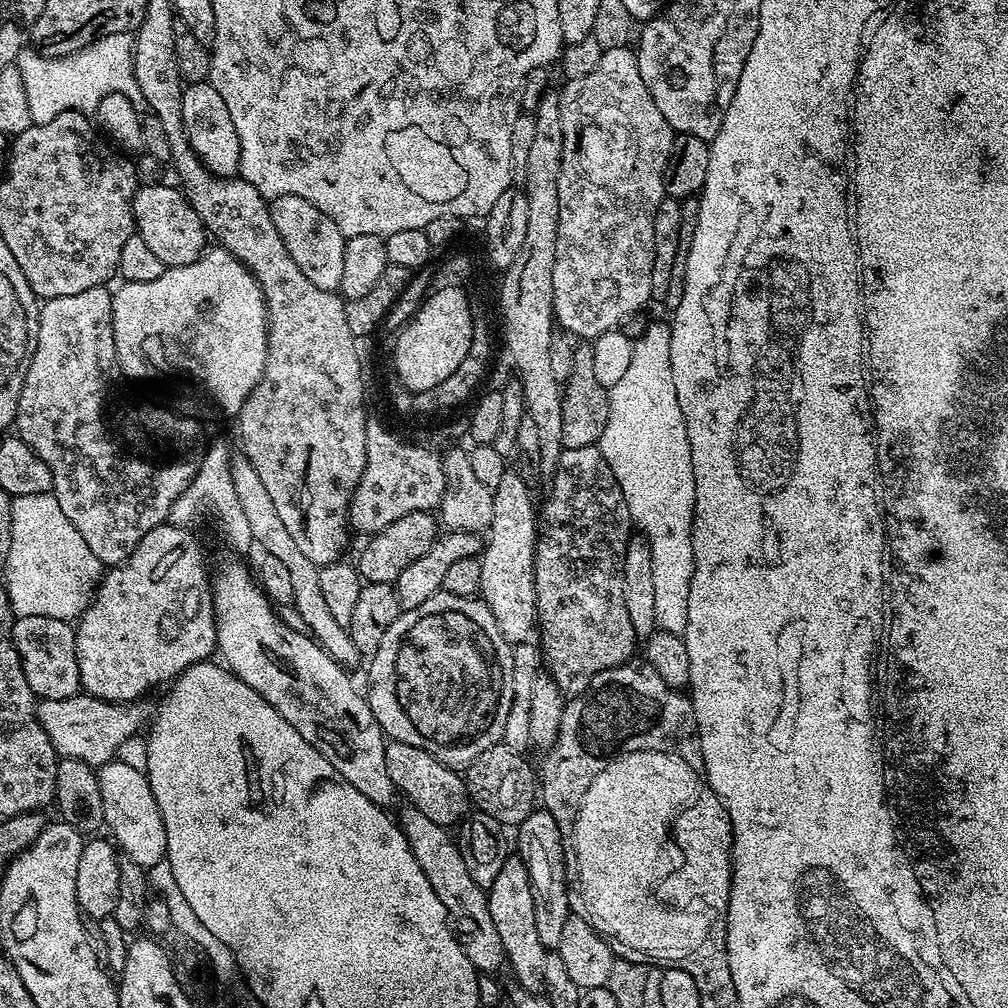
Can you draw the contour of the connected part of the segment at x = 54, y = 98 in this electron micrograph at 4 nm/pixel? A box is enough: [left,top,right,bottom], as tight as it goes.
[15,32,144,124]

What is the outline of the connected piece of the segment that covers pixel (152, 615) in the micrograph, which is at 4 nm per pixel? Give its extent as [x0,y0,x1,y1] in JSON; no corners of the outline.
[75,522,216,704]

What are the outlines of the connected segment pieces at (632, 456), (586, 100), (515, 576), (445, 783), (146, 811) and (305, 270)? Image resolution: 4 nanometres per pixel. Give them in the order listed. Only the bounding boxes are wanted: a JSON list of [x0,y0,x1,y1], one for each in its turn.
[[598,320,696,634],[552,47,674,342],[479,470,538,646],[386,742,470,826],[97,759,166,870],[270,194,346,291]]

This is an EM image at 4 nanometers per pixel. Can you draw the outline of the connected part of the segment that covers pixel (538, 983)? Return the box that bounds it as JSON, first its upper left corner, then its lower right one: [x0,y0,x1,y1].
[486,854,549,992]

